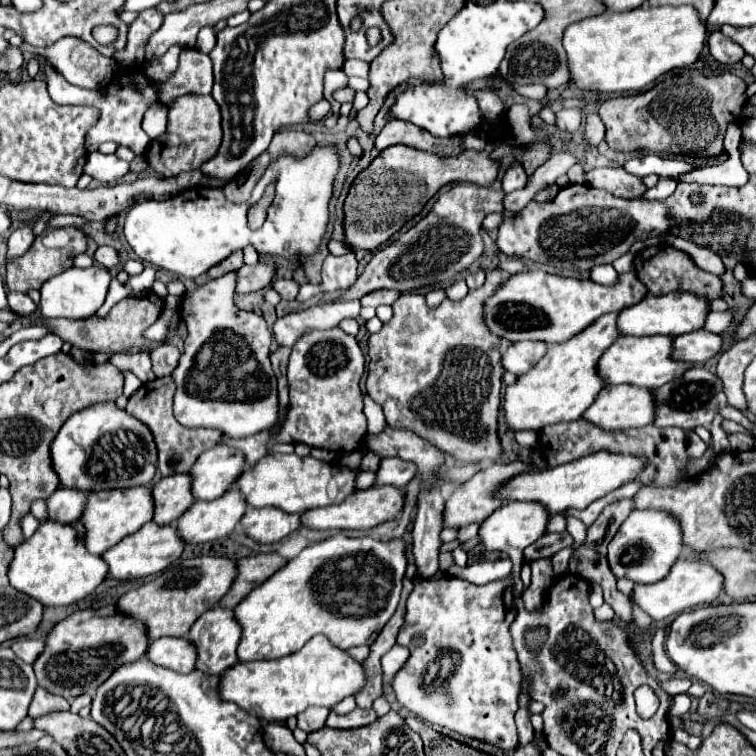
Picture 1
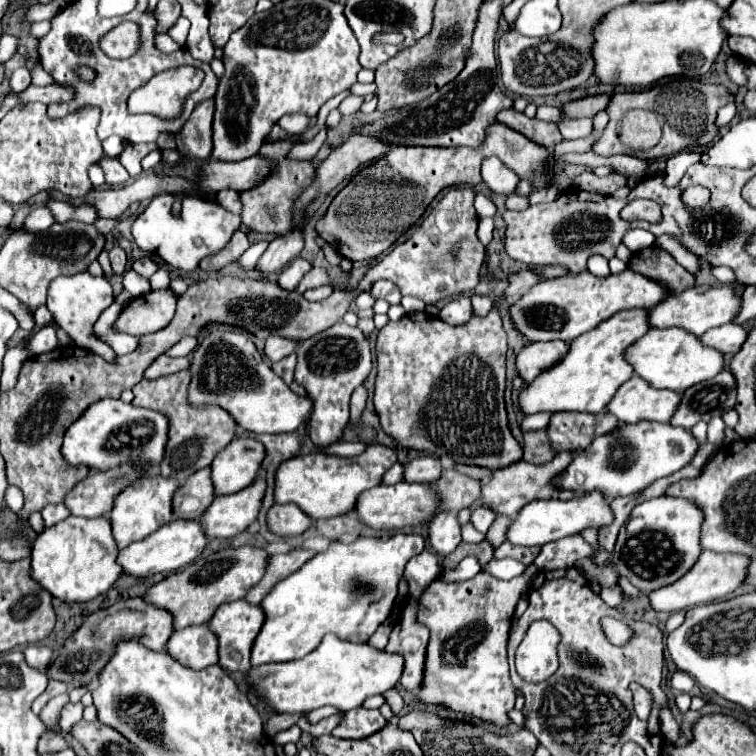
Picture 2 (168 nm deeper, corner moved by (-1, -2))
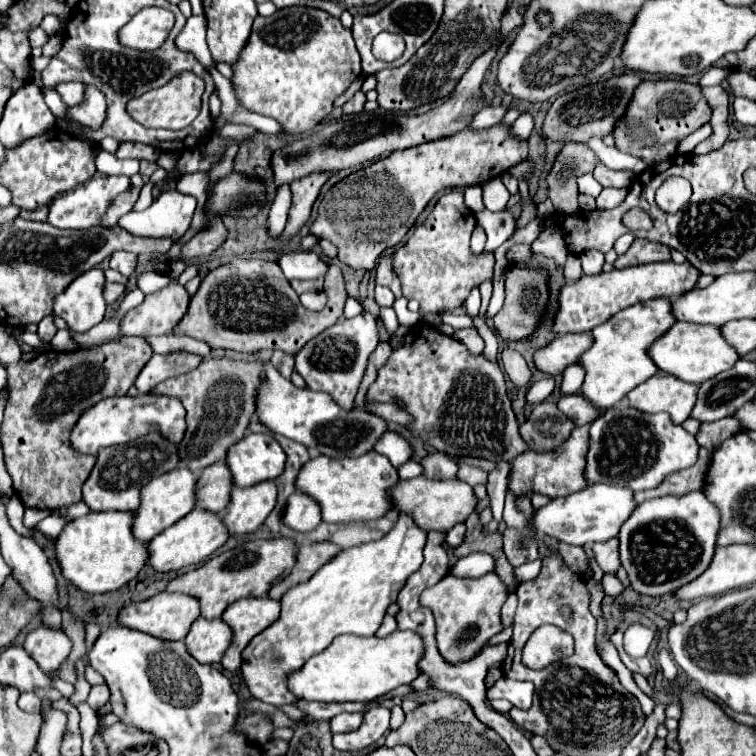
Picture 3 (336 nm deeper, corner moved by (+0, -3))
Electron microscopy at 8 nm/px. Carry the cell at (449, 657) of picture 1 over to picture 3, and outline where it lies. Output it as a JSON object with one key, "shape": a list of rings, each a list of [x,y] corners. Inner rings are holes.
{"shape":[[[488,572],[480,578],[454,578],[444,576],[436,586],[426,588],[420,596],[420,604],[430,608],[436,618],[436,644],[440,656],[452,666],[472,660],[488,640],[504,630],[500,620],[500,608],[508,598],[508,586],[498,574]]]}

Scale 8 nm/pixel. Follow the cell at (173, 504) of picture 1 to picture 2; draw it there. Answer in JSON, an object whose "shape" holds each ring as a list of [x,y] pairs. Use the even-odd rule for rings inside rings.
{"shape":[[[199,469],[193,477],[181,483],[173,497],[173,513],[179,519],[199,519],[215,499],[211,469]]]}

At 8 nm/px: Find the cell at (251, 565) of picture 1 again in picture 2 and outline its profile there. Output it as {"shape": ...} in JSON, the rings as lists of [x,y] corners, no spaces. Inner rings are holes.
{"shape":[[[293,549],[291,553],[285,553],[285,555],[271,555],[269,567],[265,571],[265,579],[261,583],[257,583],[257,587],[253,587],[253,591],[249,591],[249,595],[245,599],[253,605],[259,605],[263,601],[263,597],[279,581],[283,581],[285,577],[289,577],[291,573],[301,569],[313,555],[315,555],[315,551],[309,551],[309,549]]]}

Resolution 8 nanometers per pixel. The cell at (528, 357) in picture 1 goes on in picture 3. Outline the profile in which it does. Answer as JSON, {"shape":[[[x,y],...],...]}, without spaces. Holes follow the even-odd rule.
{"shape":[[[590,332],[582,334],[564,334],[556,336],[544,348],[534,352],[534,368],[556,378],[564,372],[566,366],[578,362],[578,358],[592,346]]]}

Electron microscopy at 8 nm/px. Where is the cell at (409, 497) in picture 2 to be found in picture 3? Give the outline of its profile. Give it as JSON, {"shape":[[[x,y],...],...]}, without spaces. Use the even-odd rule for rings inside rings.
{"shape":[[[418,476],[418,478],[410,478],[410,480],[398,480],[396,486],[392,486],[388,494],[390,494],[392,508],[398,514],[412,516],[412,520],[426,532],[430,532],[430,530],[446,532],[454,524],[464,522],[474,512],[474,506],[476,506],[476,496],[474,496],[472,488],[458,478],[430,480],[430,478]]]}

